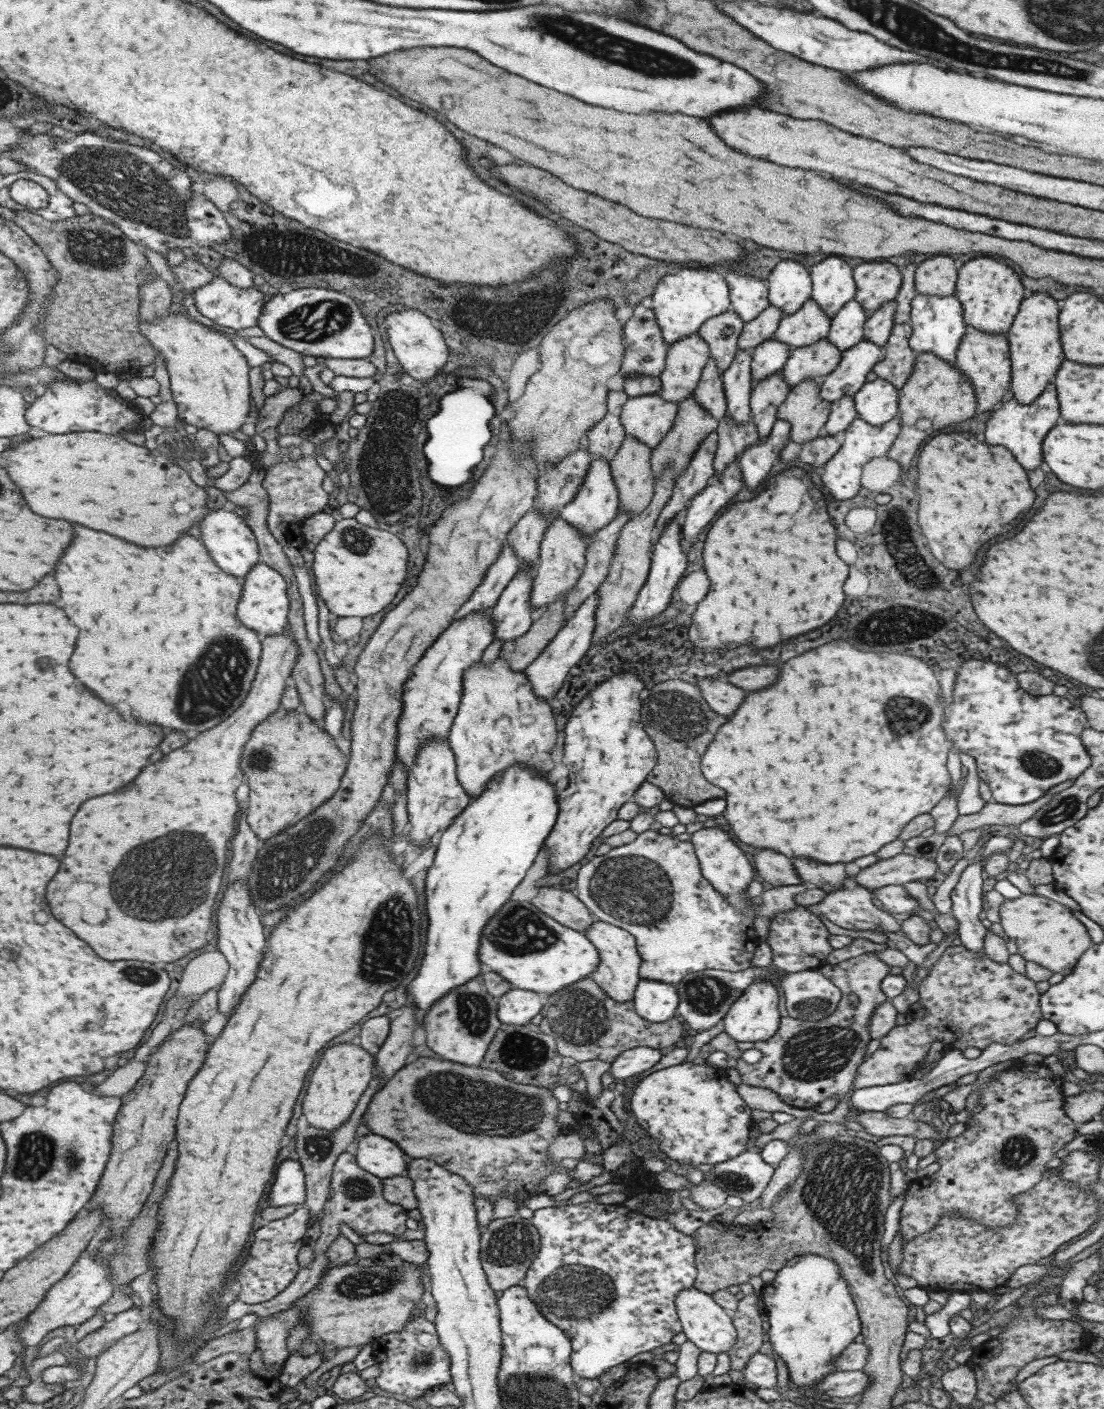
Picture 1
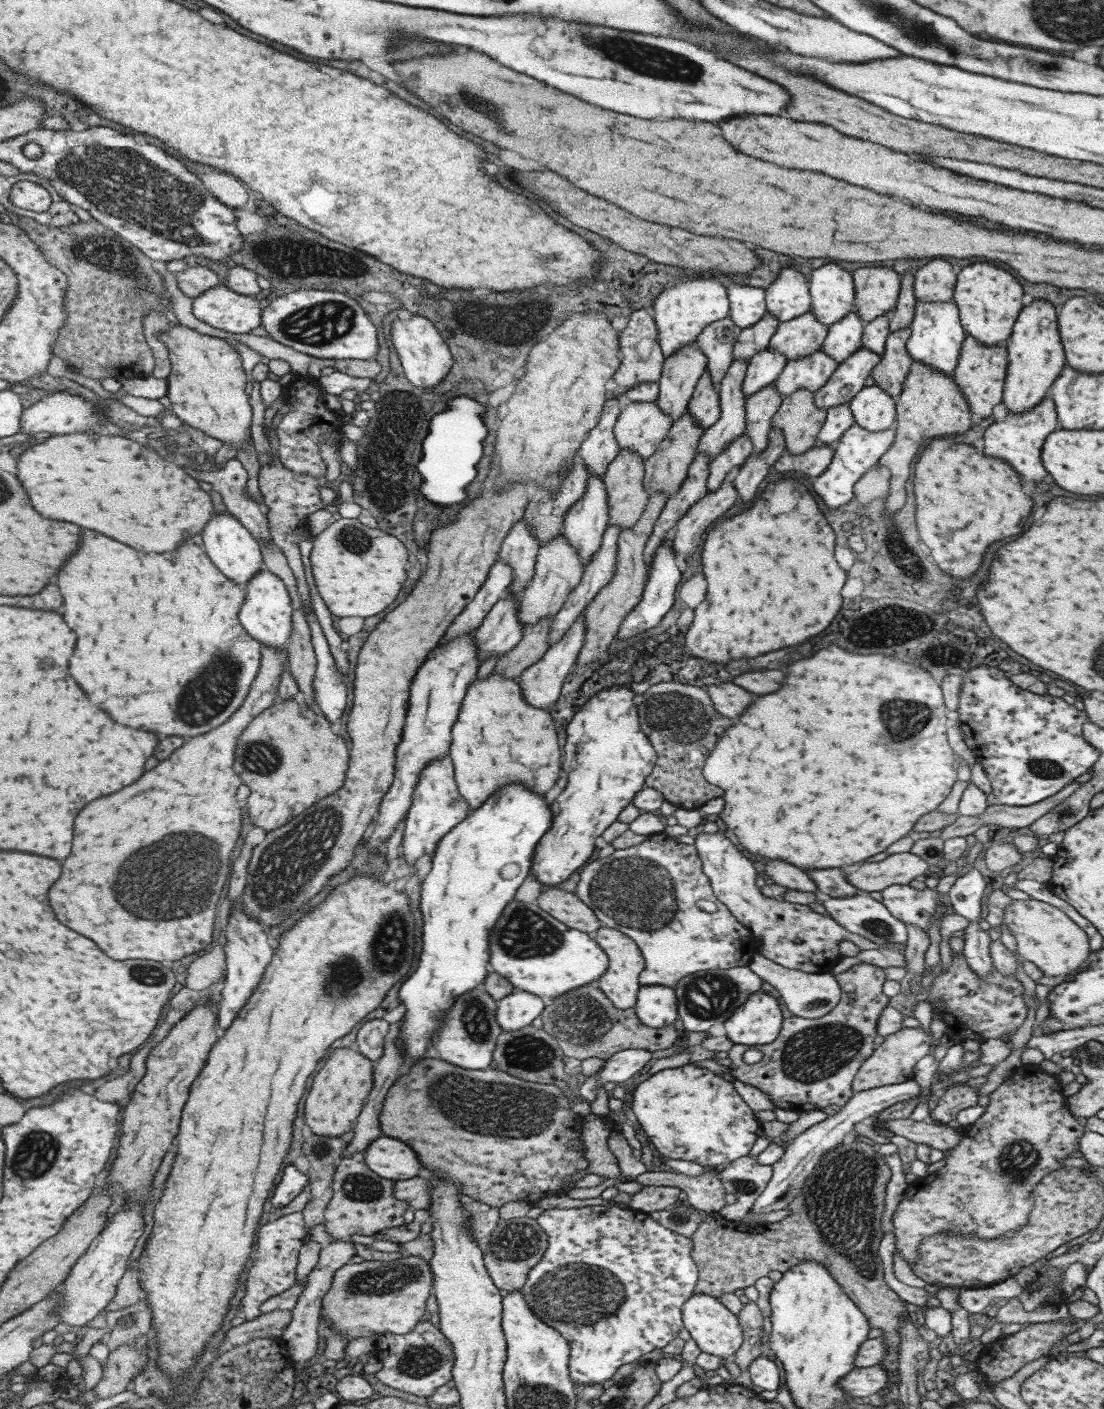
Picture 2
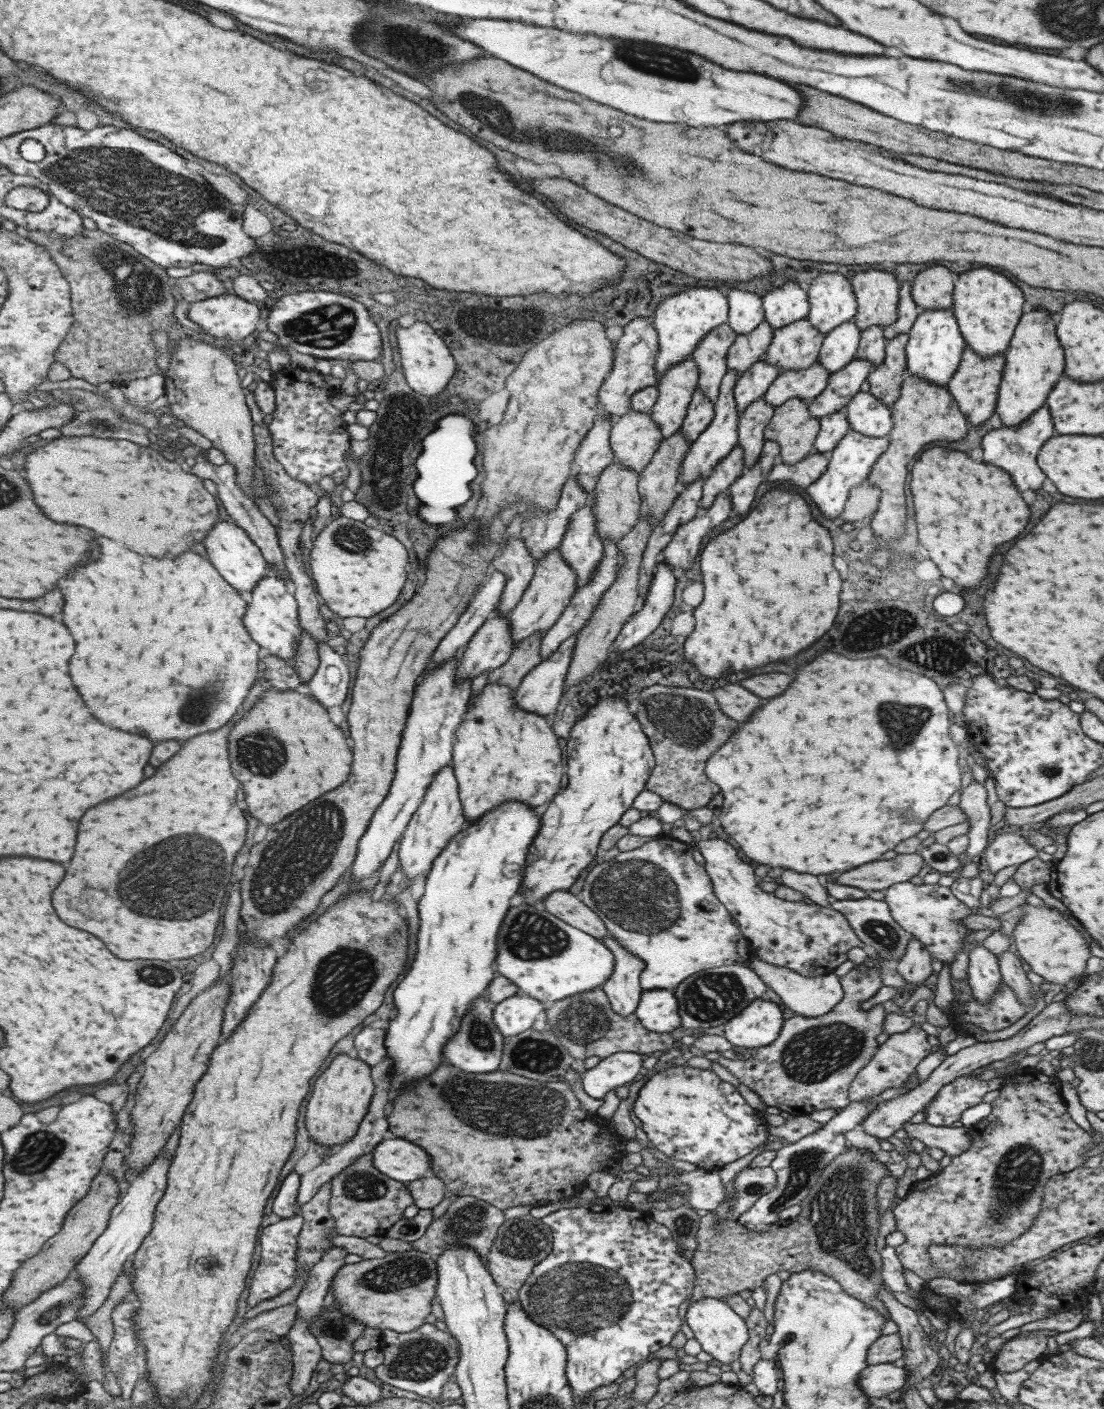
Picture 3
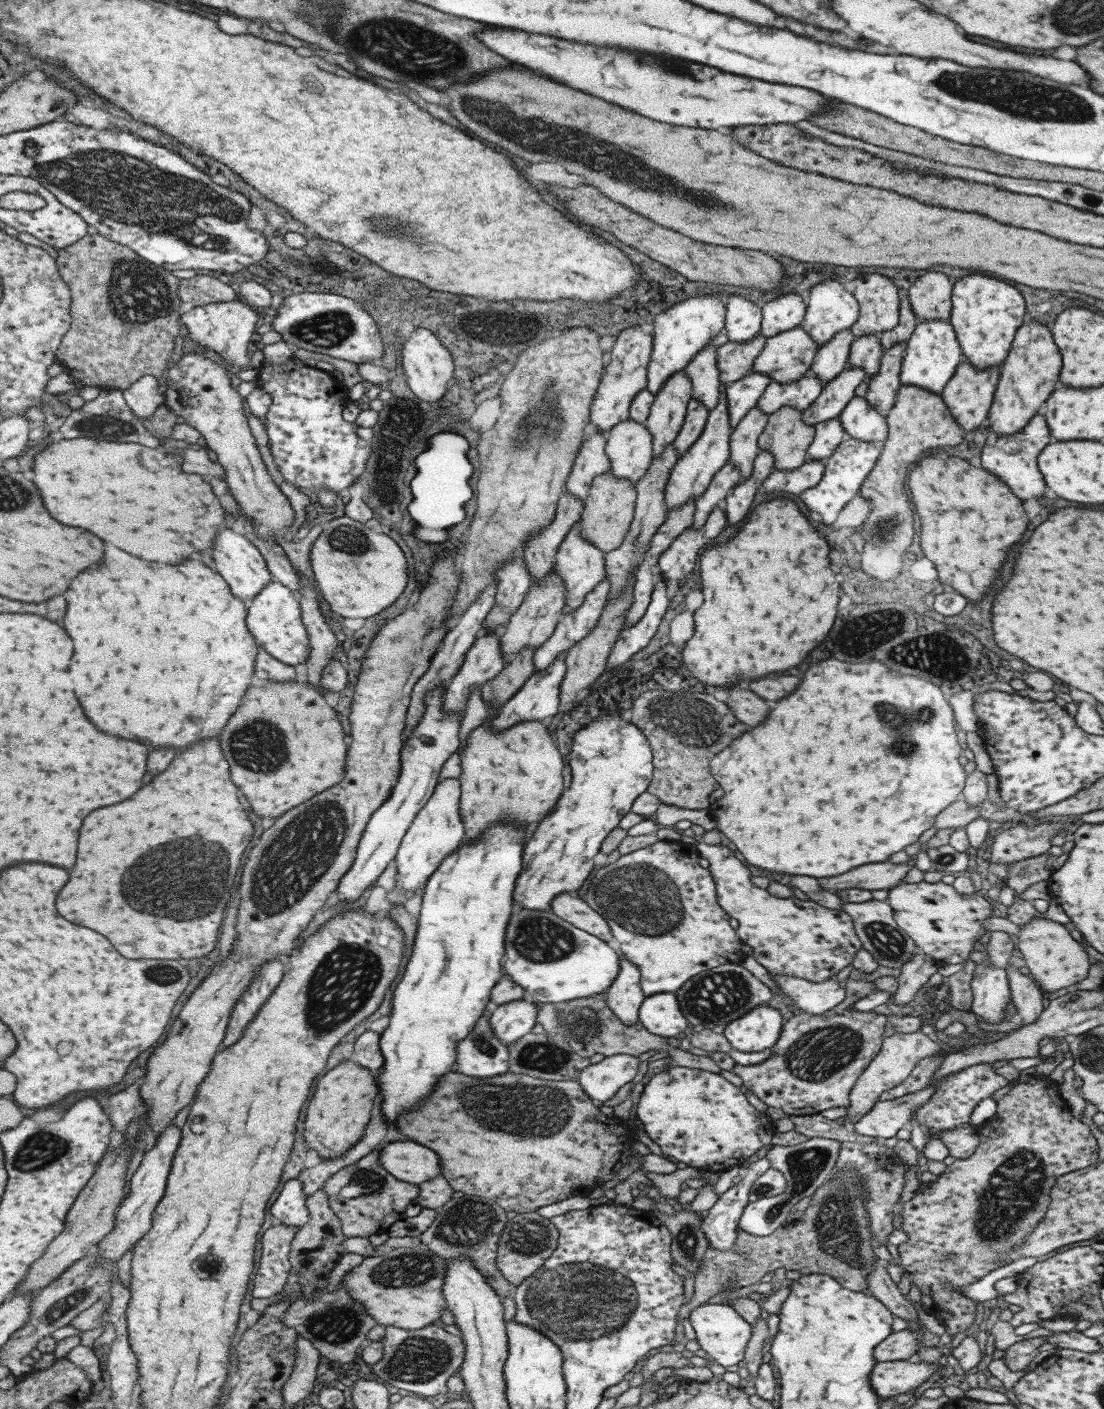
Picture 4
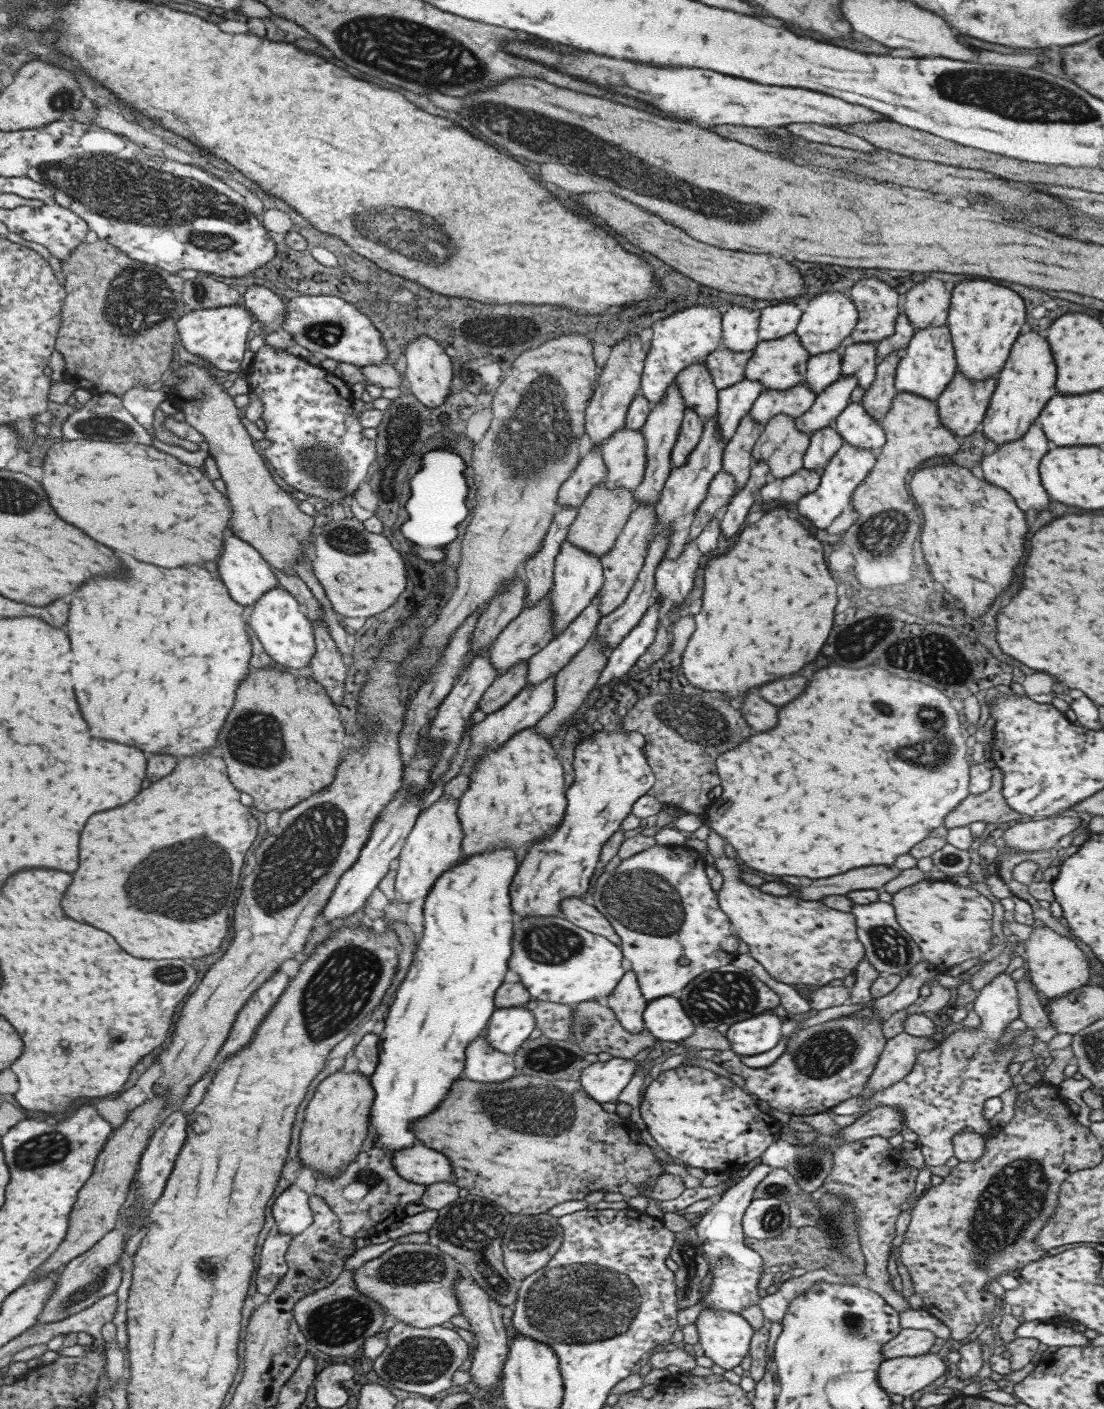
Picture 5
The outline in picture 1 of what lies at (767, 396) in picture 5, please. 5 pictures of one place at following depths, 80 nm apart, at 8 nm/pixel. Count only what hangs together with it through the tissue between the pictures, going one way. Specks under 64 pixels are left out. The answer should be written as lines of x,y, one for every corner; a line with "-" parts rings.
827,338
811,345
789,349
781,370
783,382
789,387
803,381
818,381
827,376
840,361
840,350

